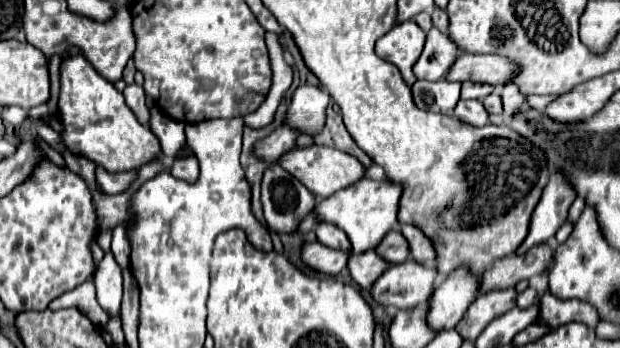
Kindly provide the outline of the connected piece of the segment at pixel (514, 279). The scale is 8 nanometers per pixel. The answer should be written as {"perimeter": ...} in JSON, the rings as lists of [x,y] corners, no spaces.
{"perimeter":[[[539,244],[523,256],[511,254],[507,258],[501,258],[481,274],[479,292],[491,292],[491,288],[503,290],[515,286],[519,280],[529,280],[531,276],[537,276],[547,266],[551,266],[551,260],[553,248],[549,244]]]}

